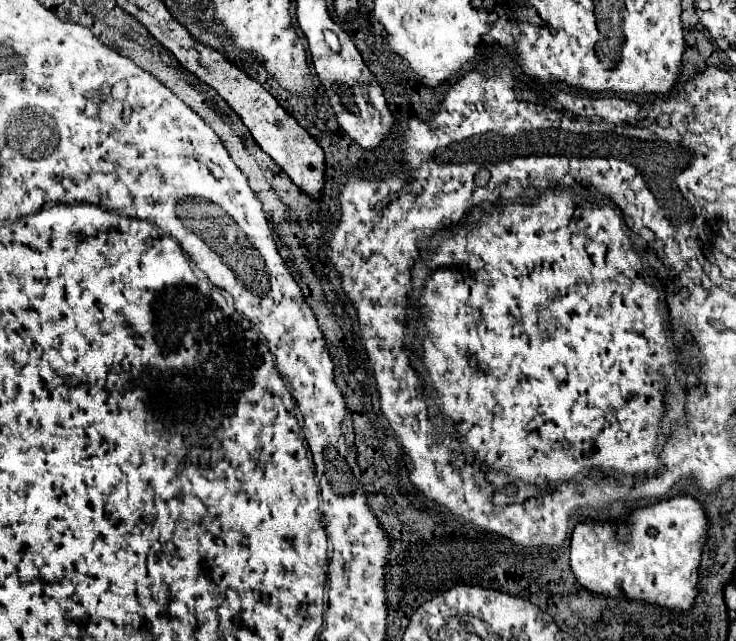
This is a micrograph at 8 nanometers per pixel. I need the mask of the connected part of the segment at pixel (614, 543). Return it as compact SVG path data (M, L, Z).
M677 496L635 510L627 526L577 524L571 536L571 570L575 580L591 594L603 598L625 596L687 614L697 598L697 568L705 534L707 516L701 504L691 496Z

